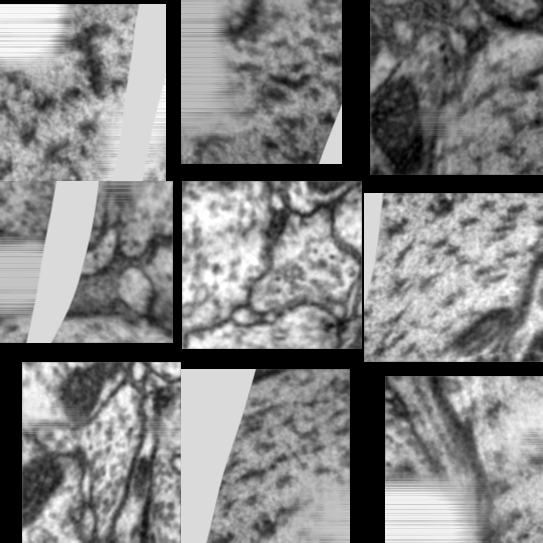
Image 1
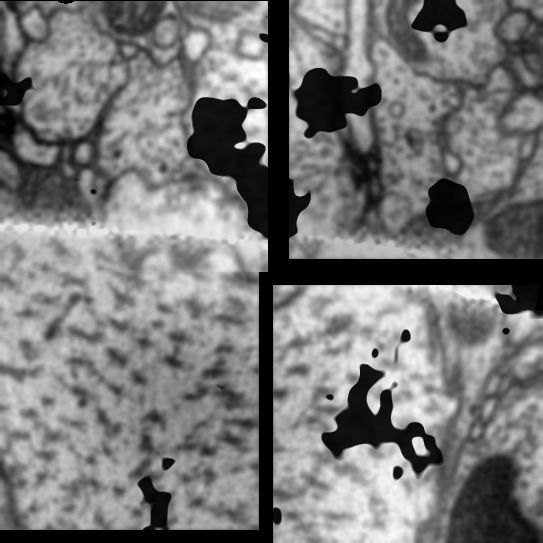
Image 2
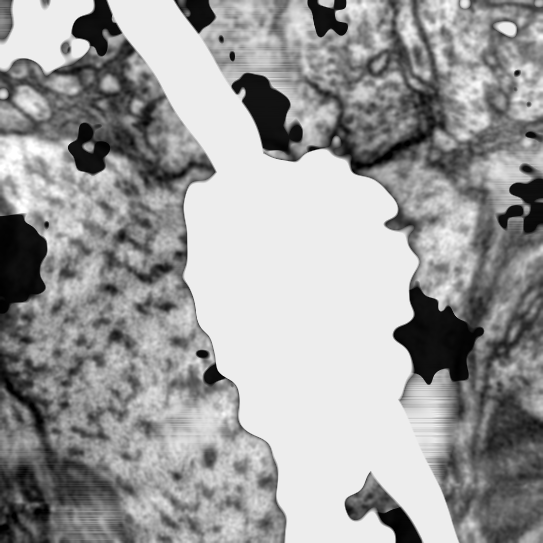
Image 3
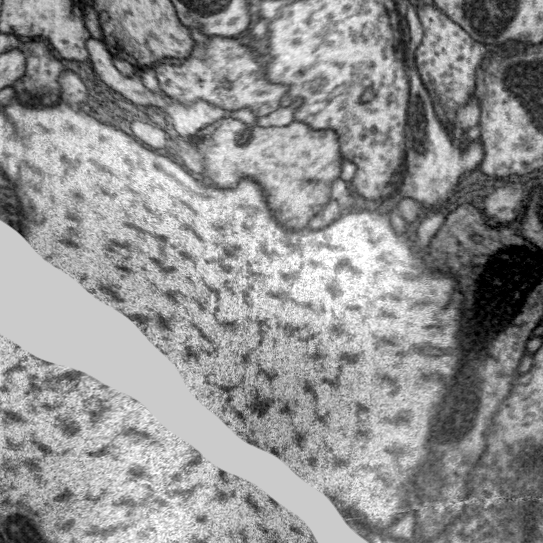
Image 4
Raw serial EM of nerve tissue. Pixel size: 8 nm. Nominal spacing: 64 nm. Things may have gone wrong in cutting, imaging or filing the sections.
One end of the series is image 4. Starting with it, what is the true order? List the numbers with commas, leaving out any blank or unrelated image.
4, 1, 3, 2

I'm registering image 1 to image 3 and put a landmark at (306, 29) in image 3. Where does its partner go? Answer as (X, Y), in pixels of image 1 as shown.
(239, 266)

